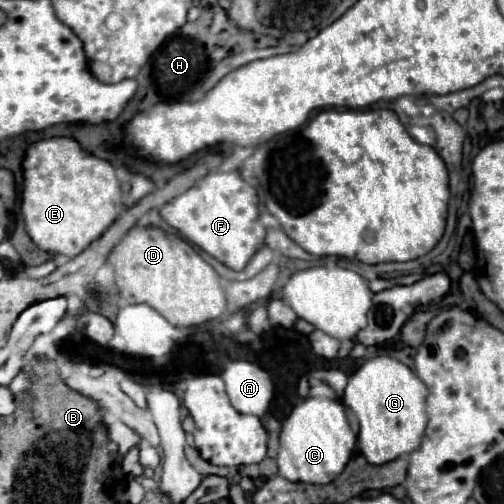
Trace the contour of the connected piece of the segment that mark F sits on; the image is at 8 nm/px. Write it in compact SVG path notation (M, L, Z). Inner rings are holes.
M215 172L191 188L191 196L177 196L161 208L163 220L181 232L181 236L199 246L221 264L243 270L251 256L265 246L265 228L259 222L257 190L237 172Z

